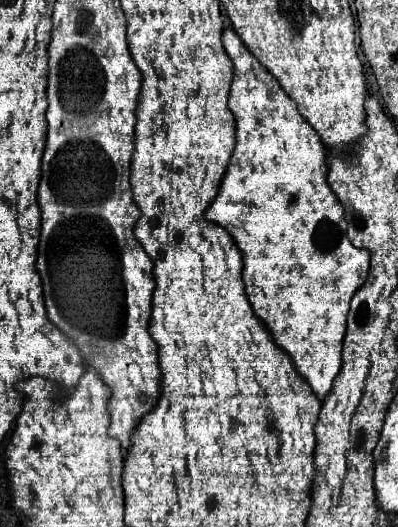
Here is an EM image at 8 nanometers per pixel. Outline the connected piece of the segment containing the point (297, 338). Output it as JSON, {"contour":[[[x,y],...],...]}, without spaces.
{"contour":[[[227,27],[223,31],[223,47],[227,51],[227,55],[231,57],[233,65],[235,65],[235,77],[233,77],[233,85],[231,85],[231,93],[229,93],[229,109],[235,115],[237,121],[237,143],[229,161],[229,167],[225,171],[225,177],[219,185],[219,193],[213,199],[213,203],[205,209],[205,217],[221,227],[225,227],[229,231],[229,235],[233,237],[237,249],[243,255],[243,283],[245,283],[245,293],[247,299],[255,311],[255,315],[259,319],[263,319],[275,339],[275,343],[291,355],[297,371],[303,375],[305,381],[309,381],[311,389],[315,391],[315,395],[319,399],[325,397],[325,393],[329,393],[331,385],[333,385],[333,377],[339,373],[341,369],[341,343],[343,343],[343,335],[345,335],[345,325],[347,325],[347,313],[350,309],[351,297],[355,295],[355,291],[365,283],[367,273],[369,273],[369,253],[365,249],[357,249],[351,245],[351,241],[347,239],[347,223],[343,217],[343,207],[339,207],[335,193],[331,191],[331,187],[327,185],[327,165],[325,165],[325,149],[321,143],[321,137],[317,135],[317,131],[305,121],[305,117],[299,113],[295,101],[281,89],[281,85],[275,81],[275,77],[253,57],[253,53],[243,45],[241,37]]]}

